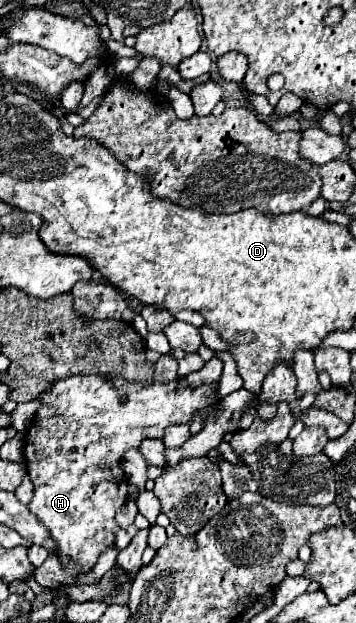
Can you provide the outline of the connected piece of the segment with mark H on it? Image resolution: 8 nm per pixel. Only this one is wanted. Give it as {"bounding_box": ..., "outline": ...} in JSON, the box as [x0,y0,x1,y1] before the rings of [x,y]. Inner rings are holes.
{"bounding_box":[25,375,215,577],"outline":[[[77,375],[55,381],[53,387],[41,393],[43,405],[37,409],[27,435],[25,435],[25,463],[33,483],[33,499],[29,511],[49,529],[51,539],[57,543],[57,557],[73,577],[85,575],[93,569],[99,555],[115,547],[119,525],[115,523],[117,509],[127,501],[127,481],[119,467],[125,451],[137,447],[143,439],[161,439],[165,427],[187,423],[195,411],[213,411],[215,385],[197,389],[177,389],[177,383],[151,383],[149,387],[137,383],[113,381],[101,375]]]}

